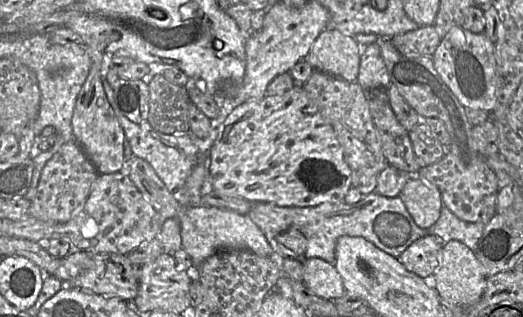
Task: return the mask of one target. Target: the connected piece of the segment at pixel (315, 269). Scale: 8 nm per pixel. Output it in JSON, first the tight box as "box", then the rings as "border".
{"box":[303,258,345,300],"border":[[[310,258],[303,263],[303,281],[315,295],[335,300],[343,296],[345,288],[334,264],[320,258]]]}

